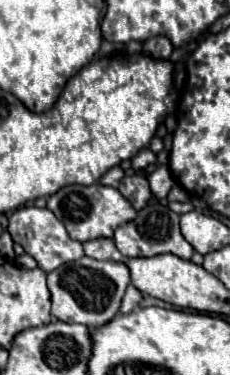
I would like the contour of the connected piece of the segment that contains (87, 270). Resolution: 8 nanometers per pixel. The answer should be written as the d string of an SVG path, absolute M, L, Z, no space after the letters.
M82 257L48 273L48 289L52 295L52 315L64 323L82 323L88 327L104 327L120 311L124 291L130 283L130 271L120 261L96 261Z

